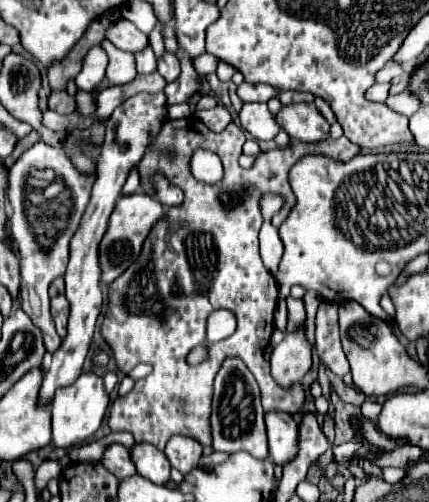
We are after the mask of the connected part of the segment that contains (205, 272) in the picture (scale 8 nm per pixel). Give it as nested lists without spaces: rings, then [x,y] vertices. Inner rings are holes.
[[[196,117],[170,121],[178,121],[178,125],[166,123],[138,165],[140,184],[144,192],[154,188],[151,177],[160,172],[184,191],[186,199],[180,207],[168,209],[168,217],[154,227],[156,237],[150,233],[144,241],[136,263],[110,283],[110,309],[102,325],[102,337],[114,351],[118,371],[132,371],[138,363],[150,363],[154,367],[148,377],[136,381],[128,395],[112,403],[108,425],[112,431],[132,433],[136,443],[146,441],[158,449],[164,449],[172,435],[194,437],[202,445],[212,443],[210,401],[214,377],[226,357],[240,357],[252,371],[260,383],[264,411],[280,409],[288,415],[302,413],[306,399],[302,383],[294,383],[288,389],[280,387],[270,375],[270,361],[264,359],[264,349],[274,331],[272,313],[278,301],[278,283],[264,269],[258,253],[258,231],[264,221],[258,201],[266,191],[286,197],[286,205],[272,219],[274,227],[280,227],[294,207],[288,171],[300,157],[324,153],[348,161],[360,153],[360,147],[342,135],[336,141],[328,137],[320,143],[296,143],[292,147],[266,151],[252,169],[242,169],[238,157],[246,137],[238,125],[230,123],[222,133],[214,133]],[[194,149],[208,149],[220,155],[226,171],[220,183],[208,185],[194,179],[190,173]],[[162,151],[172,154],[162,157]],[[216,309],[232,311],[238,327],[232,337],[210,345],[208,361],[190,367],[186,355],[192,347],[206,341],[206,321]]]

